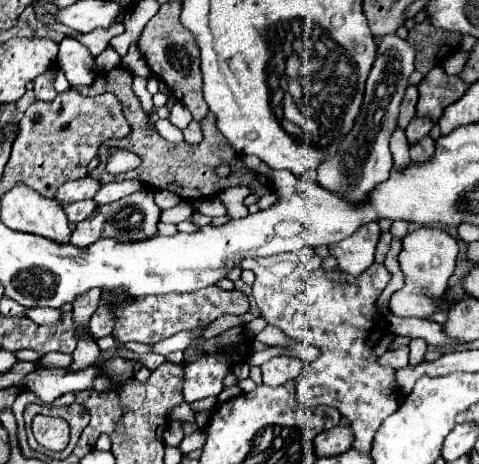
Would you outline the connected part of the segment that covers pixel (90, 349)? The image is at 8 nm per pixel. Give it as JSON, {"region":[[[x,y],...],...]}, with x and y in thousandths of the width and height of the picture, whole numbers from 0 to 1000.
{"region":[[[167,733],[163,746],[159,746],[159,754],[150,759],[154,776],[150,776],[146,793],[150,797],[184,793],[184,789],[192,789],[209,772],[209,763],[213,763],[213,754],[200,746],[196,733]]]}

